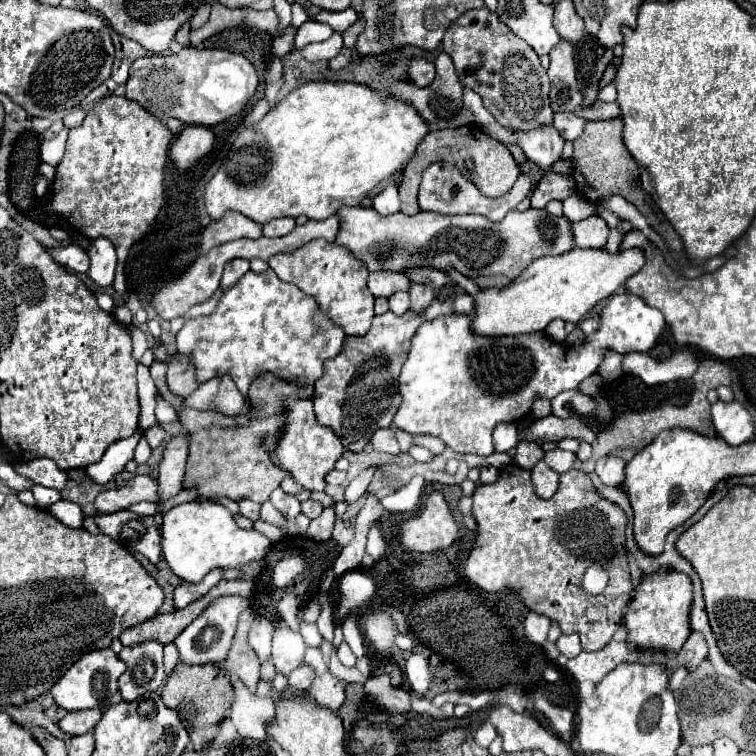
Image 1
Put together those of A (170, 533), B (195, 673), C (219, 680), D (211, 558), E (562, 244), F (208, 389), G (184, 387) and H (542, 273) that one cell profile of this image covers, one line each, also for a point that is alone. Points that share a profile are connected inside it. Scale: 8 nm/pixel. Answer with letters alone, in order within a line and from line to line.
A D
B C
E
F
G
H

